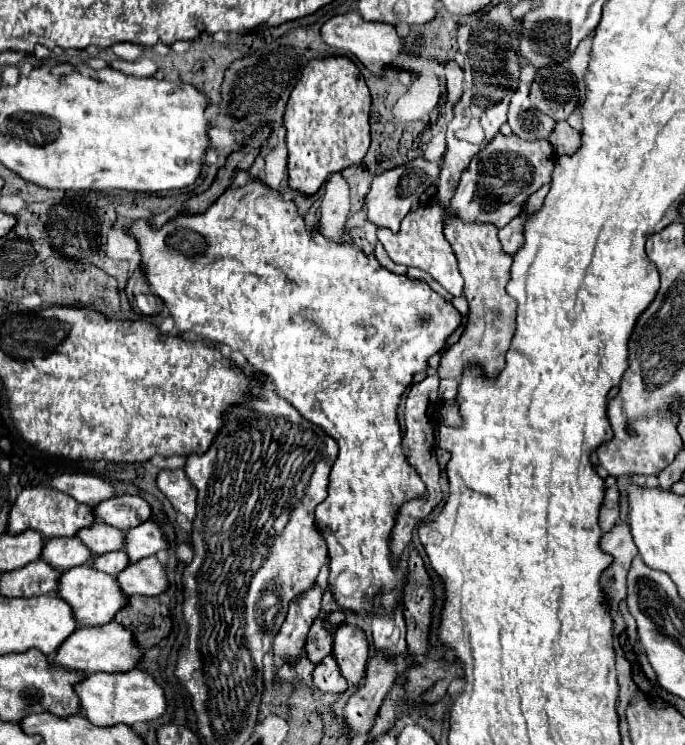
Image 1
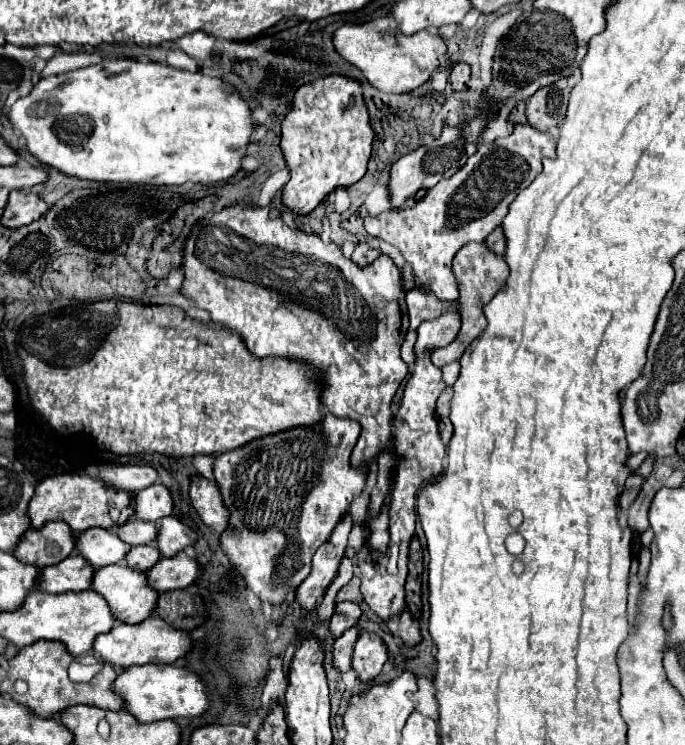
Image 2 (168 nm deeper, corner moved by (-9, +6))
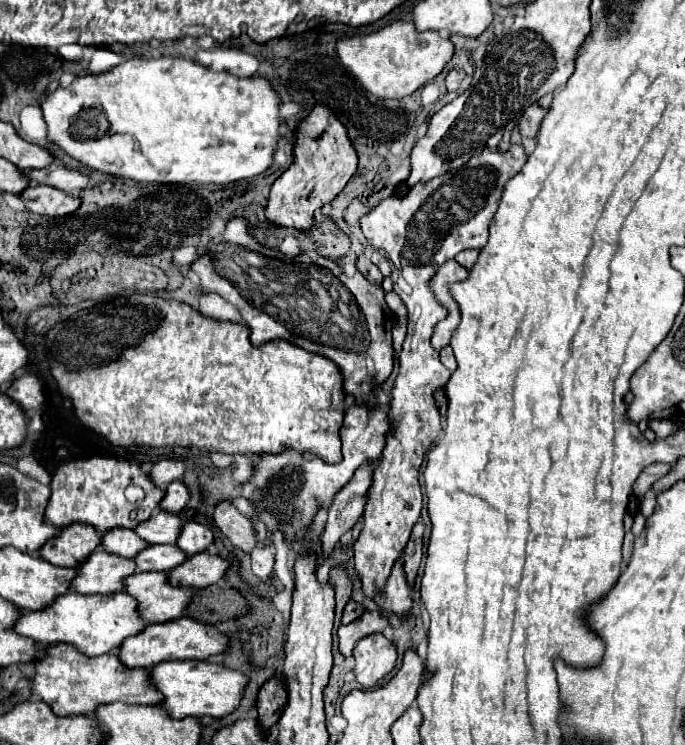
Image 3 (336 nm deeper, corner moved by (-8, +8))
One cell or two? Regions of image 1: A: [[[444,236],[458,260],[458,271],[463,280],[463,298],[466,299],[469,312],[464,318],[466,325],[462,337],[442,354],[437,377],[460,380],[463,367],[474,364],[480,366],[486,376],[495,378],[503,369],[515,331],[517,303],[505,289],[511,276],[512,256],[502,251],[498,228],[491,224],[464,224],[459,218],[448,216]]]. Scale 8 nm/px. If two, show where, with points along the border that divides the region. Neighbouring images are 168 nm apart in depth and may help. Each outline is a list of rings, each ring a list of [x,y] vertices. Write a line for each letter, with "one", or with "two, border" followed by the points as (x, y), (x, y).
A: one

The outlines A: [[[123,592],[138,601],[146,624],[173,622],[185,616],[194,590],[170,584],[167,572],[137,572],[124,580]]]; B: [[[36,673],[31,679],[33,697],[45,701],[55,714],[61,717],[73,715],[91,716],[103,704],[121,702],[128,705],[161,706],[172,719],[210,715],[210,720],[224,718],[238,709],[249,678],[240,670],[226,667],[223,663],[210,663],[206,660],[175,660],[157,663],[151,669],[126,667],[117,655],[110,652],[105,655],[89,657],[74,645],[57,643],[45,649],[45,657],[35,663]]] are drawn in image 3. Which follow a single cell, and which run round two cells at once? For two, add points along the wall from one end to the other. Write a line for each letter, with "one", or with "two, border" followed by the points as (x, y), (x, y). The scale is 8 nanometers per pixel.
A: one
B: two, border (150, 669), (150, 681), (162, 696), (160, 705)

